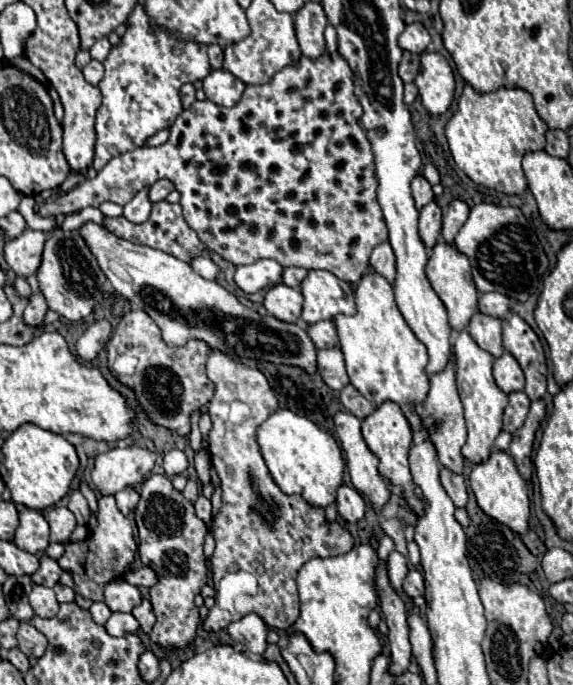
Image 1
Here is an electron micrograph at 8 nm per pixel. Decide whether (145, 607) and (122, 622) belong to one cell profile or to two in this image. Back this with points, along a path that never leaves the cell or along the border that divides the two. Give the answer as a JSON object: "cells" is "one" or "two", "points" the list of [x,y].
{"cells":"two","points":[[132,612],[132,615],[136,618],[136,621],[138,621],[138,623],[140,624],[140,633]]}

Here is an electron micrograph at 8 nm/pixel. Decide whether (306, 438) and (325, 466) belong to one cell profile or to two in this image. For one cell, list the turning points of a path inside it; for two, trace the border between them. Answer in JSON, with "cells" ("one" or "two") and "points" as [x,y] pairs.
{"cells":"one","points":[[319,449]]}

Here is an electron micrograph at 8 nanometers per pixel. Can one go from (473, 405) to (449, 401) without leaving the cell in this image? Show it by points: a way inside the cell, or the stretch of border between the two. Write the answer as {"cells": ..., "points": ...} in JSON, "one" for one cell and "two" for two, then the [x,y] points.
{"cells":"two","points":[[452,360],[455,362],[456,385],[463,405],[463,416],[467,427],[466,443],[464,443],[461,450],[467,463]]}

